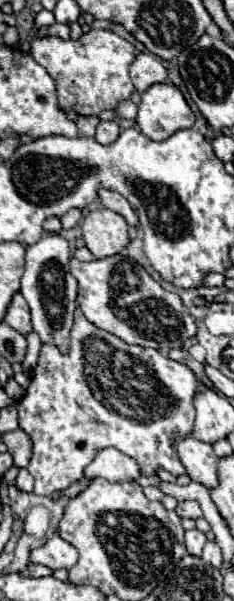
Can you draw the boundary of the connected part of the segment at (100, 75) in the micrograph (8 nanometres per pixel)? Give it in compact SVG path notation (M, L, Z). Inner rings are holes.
M91 30L83 34L79 40L59 40L59 38L35 38L31 42L31 56L35 58L37 64L41 64L49 76L55 80L57 86L57 96L59 96L59 106L63 110L77 110L81 116L97 116L101 110L115 108L119 102L129 100L133 94L133 82L129 78L129 66L135 60L137 48L127 42L125 38L117 36L111 30Z

